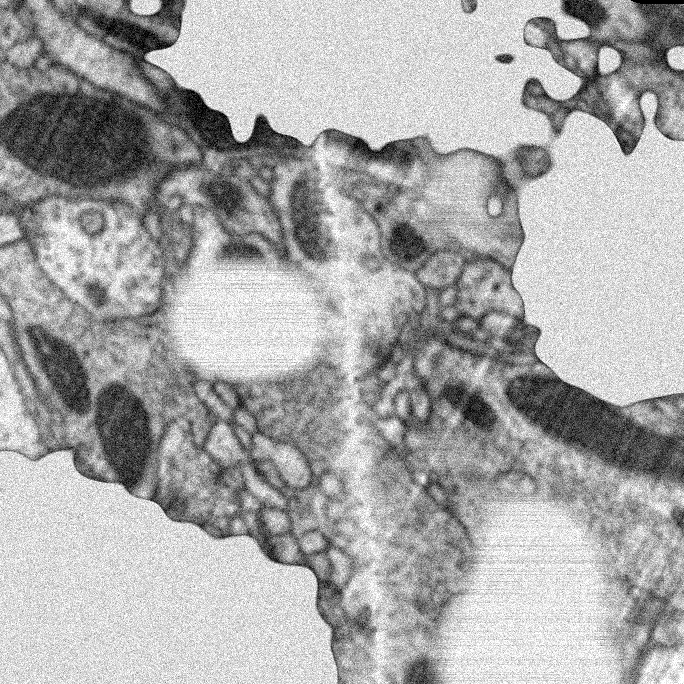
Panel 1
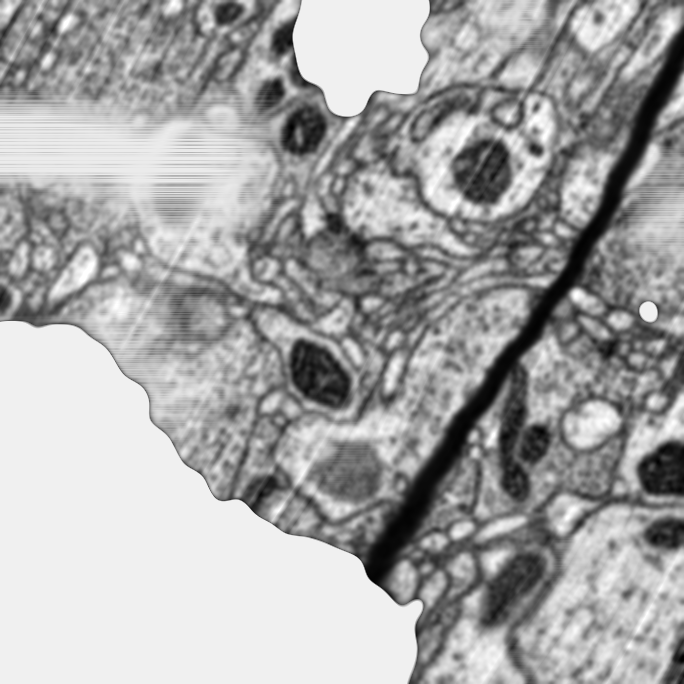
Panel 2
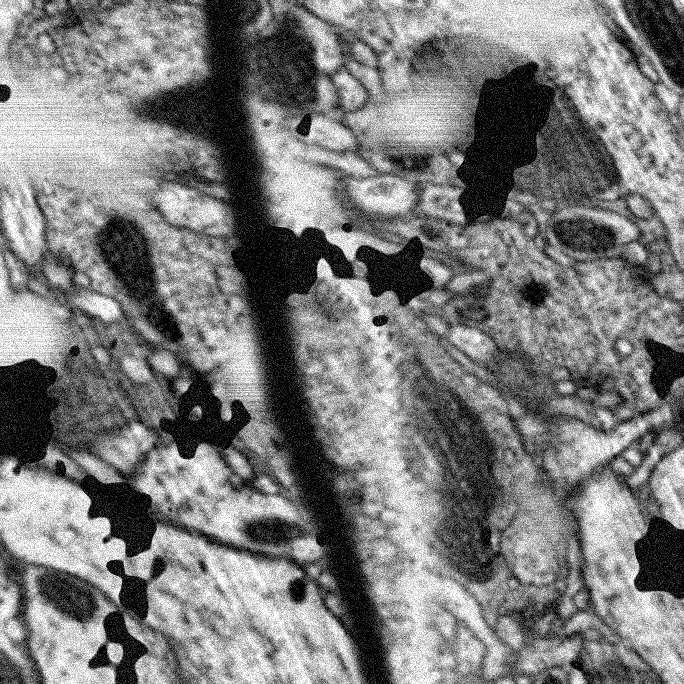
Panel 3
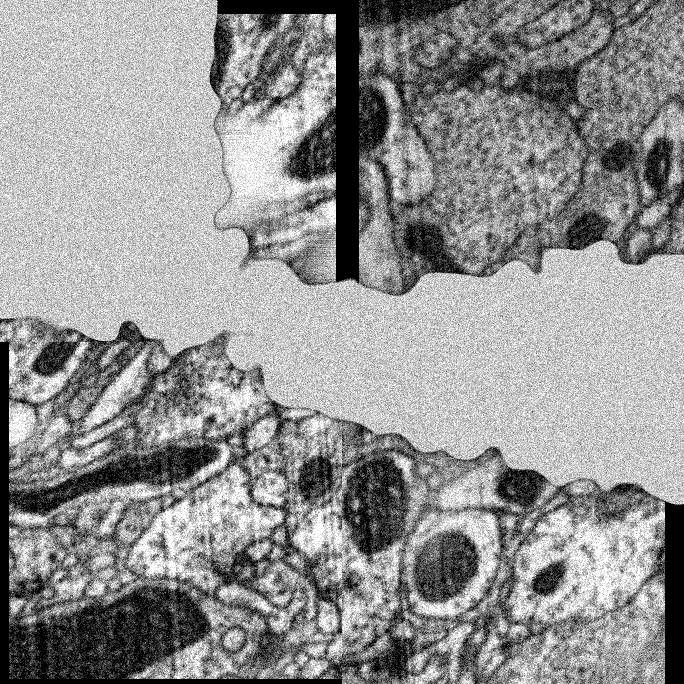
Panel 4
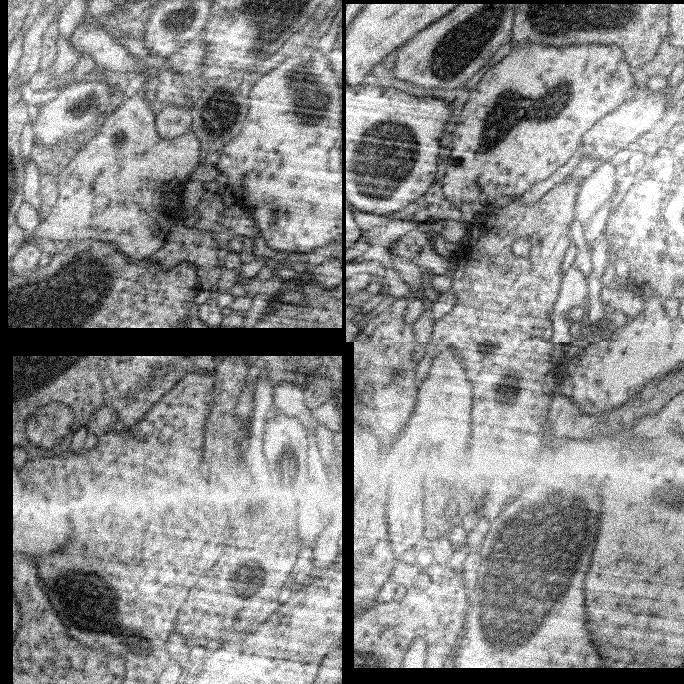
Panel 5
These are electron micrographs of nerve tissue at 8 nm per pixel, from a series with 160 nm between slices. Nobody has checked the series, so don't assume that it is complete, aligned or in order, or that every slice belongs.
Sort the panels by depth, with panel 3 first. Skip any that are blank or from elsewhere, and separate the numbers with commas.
3, 1, 4, 5, 2

